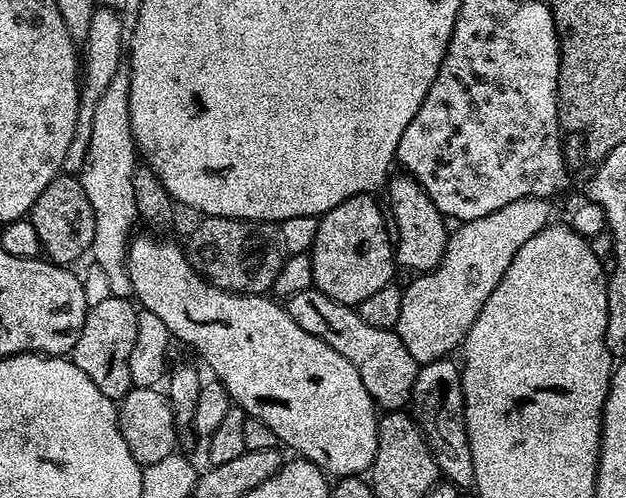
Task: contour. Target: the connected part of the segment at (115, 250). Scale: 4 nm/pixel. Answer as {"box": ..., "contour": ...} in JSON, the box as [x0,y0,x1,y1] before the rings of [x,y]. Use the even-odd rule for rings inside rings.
{"box":[79,86,139,298],"contour":[[[112,86],[99,98],[92,117],[90,145],[79,173],[83,194],[87,194],[87,202],[91,202],[95,214],[91,257],[105,275],[108,295],[126,298],[133,296],[133,287],[125,260],[129,257],[129,242],[135,232],[133,223],[137,224],[139,220],[132,182],[139,165],[139,153],[131,134],[130,98],[128,86]]]}

